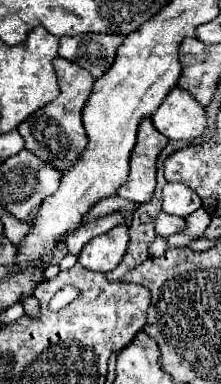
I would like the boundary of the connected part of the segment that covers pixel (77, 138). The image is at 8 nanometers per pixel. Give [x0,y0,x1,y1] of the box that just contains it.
[18,56,94,172]

